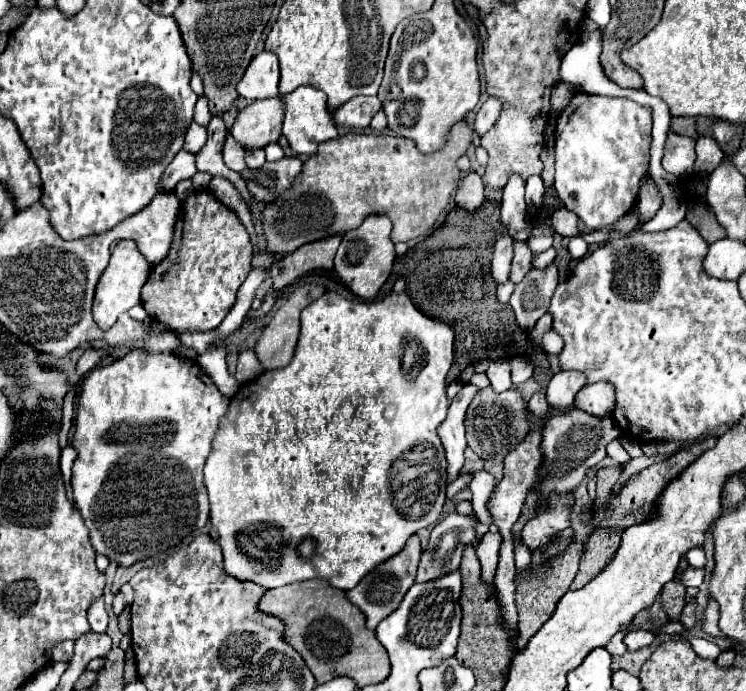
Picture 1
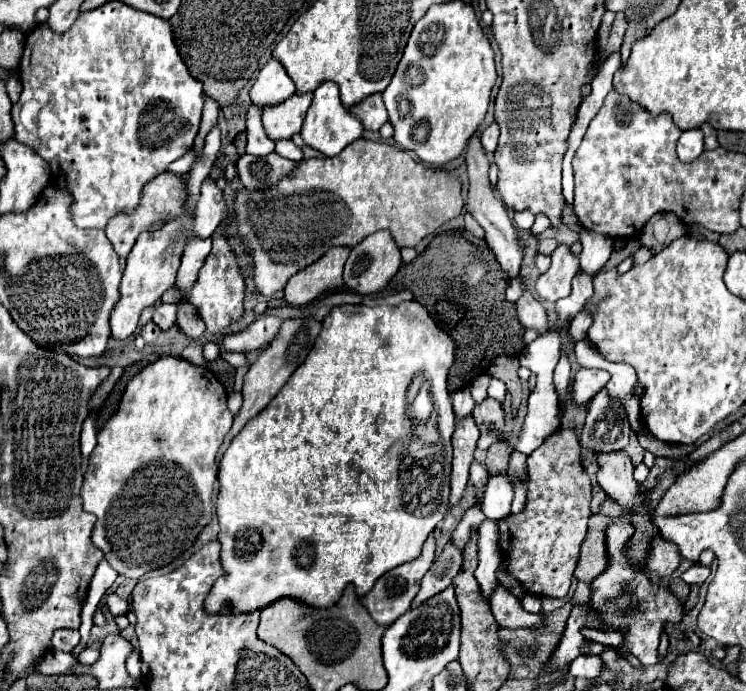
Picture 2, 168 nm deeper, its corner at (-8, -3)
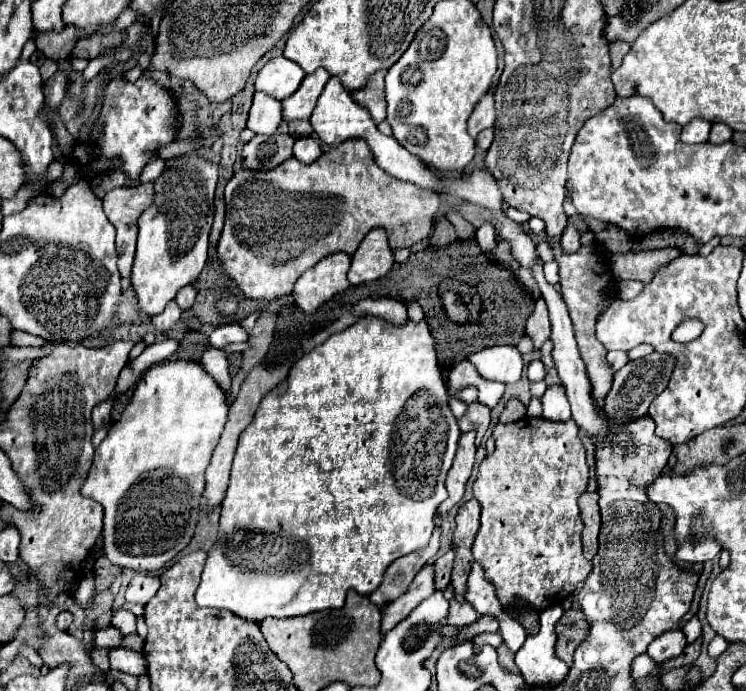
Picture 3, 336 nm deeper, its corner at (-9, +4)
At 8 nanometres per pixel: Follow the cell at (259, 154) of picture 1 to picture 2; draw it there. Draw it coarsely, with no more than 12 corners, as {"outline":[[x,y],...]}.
{"outline":[[252,105],[246,117],[246,153],[266,157],[274,143],[264,133],[262,109]]}

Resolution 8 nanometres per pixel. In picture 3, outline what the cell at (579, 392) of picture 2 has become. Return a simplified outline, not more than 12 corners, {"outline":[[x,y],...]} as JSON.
{"outline":[[611,350],[607,362],[619,370],[629,362],[623,350]]}

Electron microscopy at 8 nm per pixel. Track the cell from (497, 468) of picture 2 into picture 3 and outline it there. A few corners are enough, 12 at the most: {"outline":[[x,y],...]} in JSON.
{"outline":[[517,398],[505,402],[499,420],[525,418],[527,408]]}

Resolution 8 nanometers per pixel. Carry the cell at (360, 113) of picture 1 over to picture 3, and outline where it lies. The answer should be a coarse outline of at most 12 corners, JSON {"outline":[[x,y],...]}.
{"outline":[[385,72],[369,76],[365,88],[351,96],[371,112],[379,124],[385,120]]}

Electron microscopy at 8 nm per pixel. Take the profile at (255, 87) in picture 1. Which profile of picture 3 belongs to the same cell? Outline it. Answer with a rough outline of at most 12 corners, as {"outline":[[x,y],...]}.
{"outline":[[285,56],[269,60],[255,90],[285,100],[301,86],[305,72]]}

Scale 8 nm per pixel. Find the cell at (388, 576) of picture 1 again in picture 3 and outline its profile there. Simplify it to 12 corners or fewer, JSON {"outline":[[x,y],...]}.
{"outline":[[439,530],[429,544],[397,558],[369,596],[383,608],[399,598],[439,550]]}

